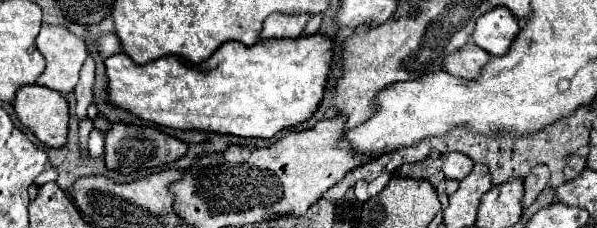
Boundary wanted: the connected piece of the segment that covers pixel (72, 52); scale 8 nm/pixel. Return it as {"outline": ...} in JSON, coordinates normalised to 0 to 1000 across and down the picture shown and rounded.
{"outline":[[[70,110],[60,162],[60,206],[77,259],[77,303],[60,364],[97,408],[124,399],[134,294],[147,250],[141,171],[127,162],[111,118]]]}

